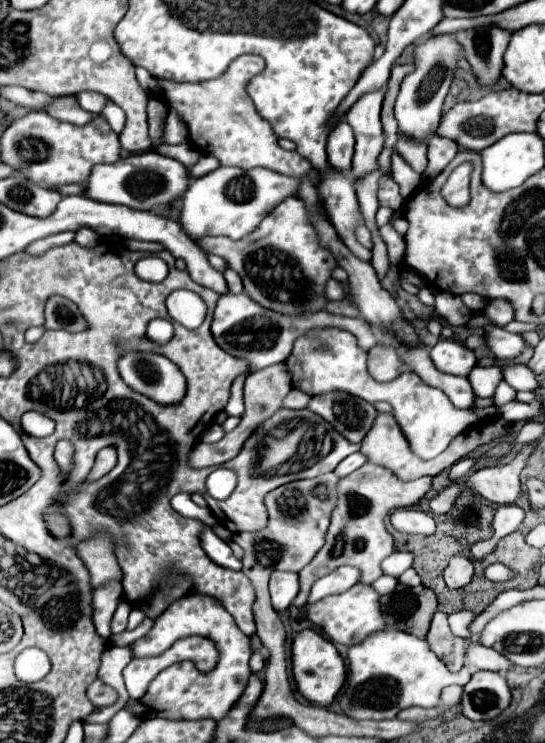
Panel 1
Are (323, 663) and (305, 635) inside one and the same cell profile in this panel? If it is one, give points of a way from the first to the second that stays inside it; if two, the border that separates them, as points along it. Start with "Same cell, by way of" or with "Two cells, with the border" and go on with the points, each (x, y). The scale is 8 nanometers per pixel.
Same cell, by way of (325, 664), (328, 658), (319, 656)

